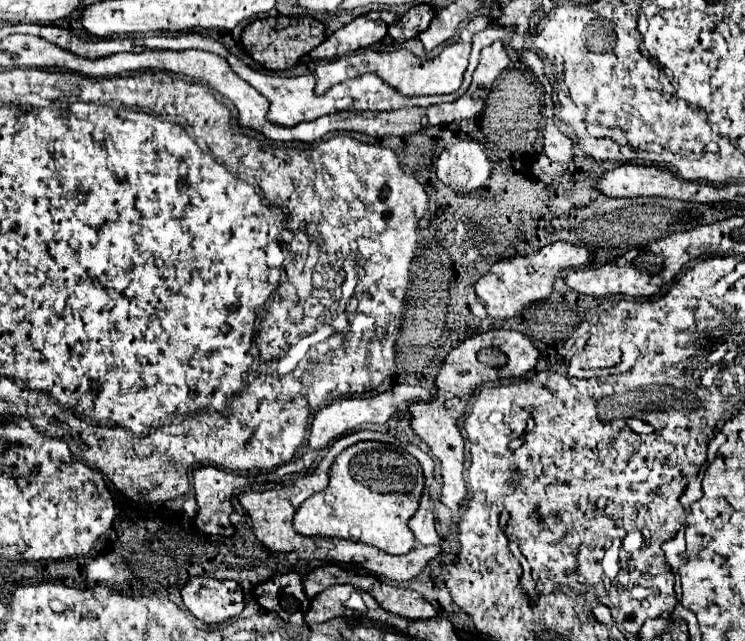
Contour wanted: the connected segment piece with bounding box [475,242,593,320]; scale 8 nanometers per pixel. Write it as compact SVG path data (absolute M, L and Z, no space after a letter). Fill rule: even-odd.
M553 242L535 254L515 256L515 258L507 258L507 260L493 264L489 274L483 276L475 284L475 292L477 296L485 300L485 308L491 318L499 318L499 320L515 318L523 312L523 308L527 308L529 304L537 300L547 298L553 292L555 278L561 270L589 266L591 260L593 260L593 254L585 246L575 246L569 242Z

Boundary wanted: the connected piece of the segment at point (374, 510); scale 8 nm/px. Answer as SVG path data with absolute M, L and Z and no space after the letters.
M357 442L337 456L329 472L329 486L301 504L293 518L293 528L303 536L345 538L353 542L371 544L387 554L407 554L415 546L415 536L407 524L411 516L419 510L425 480L419 480L415 488L407 488L407 492L375 492L375 488L359 484L359 480L351 476L351 460L355 460L355 456L363 452L363 448L375 448L375 442Z

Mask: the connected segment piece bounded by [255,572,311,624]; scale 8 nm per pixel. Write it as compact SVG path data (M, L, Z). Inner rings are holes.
M289 572L283 576L273 576L267 582L259 584L255 588L255 596L257 602L271 612L277 612L285 622L291 624L303 624L305 614L309 612L309 604L311 600L307 598L307 594L303 592L303 578L297 572ZM283 598L295 598L301 604L301 610L297 614L289 614L283 608Z

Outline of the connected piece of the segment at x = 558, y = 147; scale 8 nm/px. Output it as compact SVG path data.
M547 114L547 126L543 130L543 150L551 160L567 164L573 160L573 140L557 130L551 114Z

